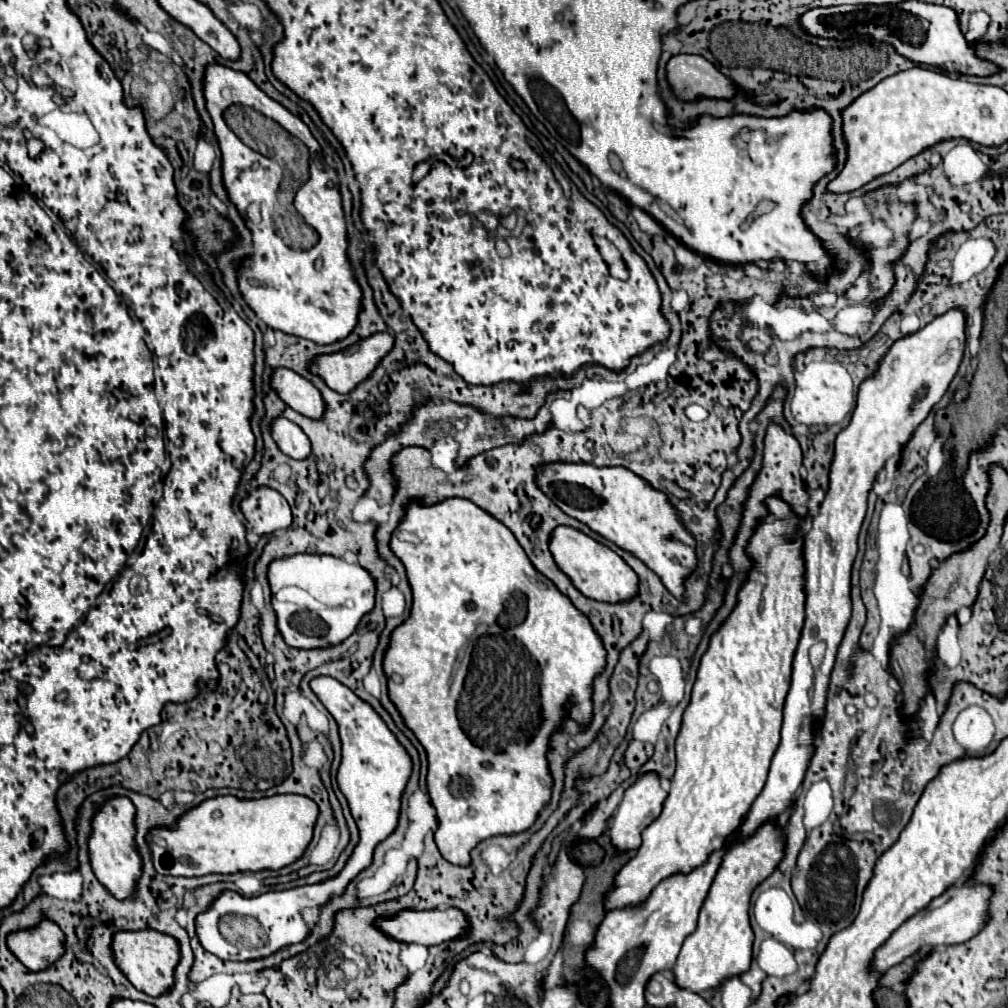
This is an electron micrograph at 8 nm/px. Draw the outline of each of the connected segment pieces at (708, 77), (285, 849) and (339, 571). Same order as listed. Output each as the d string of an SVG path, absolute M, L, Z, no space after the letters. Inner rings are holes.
M674 56L666 70L674 92L684 100L694 100L698 96L732 98L736 92L736 86L702 56Z
M276 794L258 800L218 796L186 812L176 828L154 828L148 834L154 868L170 876L206 876L280 870L308 848L318 818L318 804L298 794Z
M296 554L290 558L274 560L268 570L268 580L272 592L278 592L284 586L298 586L306 590L310 596L320 598L320 604L324 604L324 608L320 610L304 610L272 598L272 606L278 614L278 630L282 632L286 644L302 650L342 644L348 636L354 634L362 616L366 616L374 608L376 600L376 580L370 576L370 572L360 564L348 564L344 558L336 556ZM346 600L352 600L354 606L344 606Z

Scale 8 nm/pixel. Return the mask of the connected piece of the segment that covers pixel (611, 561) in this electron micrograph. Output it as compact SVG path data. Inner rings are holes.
M560 526L552 532L552 540L550 540L550 550L552 556L556 560L556 564L560 566L560 570L570 576L572 584L588 598L598 600L598 602L608 602L608 604L616 604L616 602L628 602L632 598L638 596L638 576L636 572L608 546L592 540L590 536L582 534L580 530L568 528L568 526Z

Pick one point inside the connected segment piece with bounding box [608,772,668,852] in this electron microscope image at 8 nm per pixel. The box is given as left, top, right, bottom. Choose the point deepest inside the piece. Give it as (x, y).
(642, 803)

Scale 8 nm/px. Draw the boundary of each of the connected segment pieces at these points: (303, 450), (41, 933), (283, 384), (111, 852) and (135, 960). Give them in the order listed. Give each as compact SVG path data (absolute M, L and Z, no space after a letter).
M286 418L274 420L272 438L280 446L280 450L294 460L306 460L312 454L312 446L310 446L310 440L304 434L304 430Z
M50 920L8 936L8 948L32 972L42 972L64 954L64 932Z
M288 368L274 370L272 388L292 410L312 420L320 420L326 412L326 404L322 406L320 390L308 378L296 374L294 370L288 370Z
M112 798L94 818L94 832L90 836L90 862L100 884L118 900L134 898L136 886L142 876L142 856L136 848L136 808L128 798Z
M156 930L140 932L116 932L112 950L118 968L128 976L128 980L148 996L162 996L174 984L174 970L180 964L180 946L174 936L160 934Z

